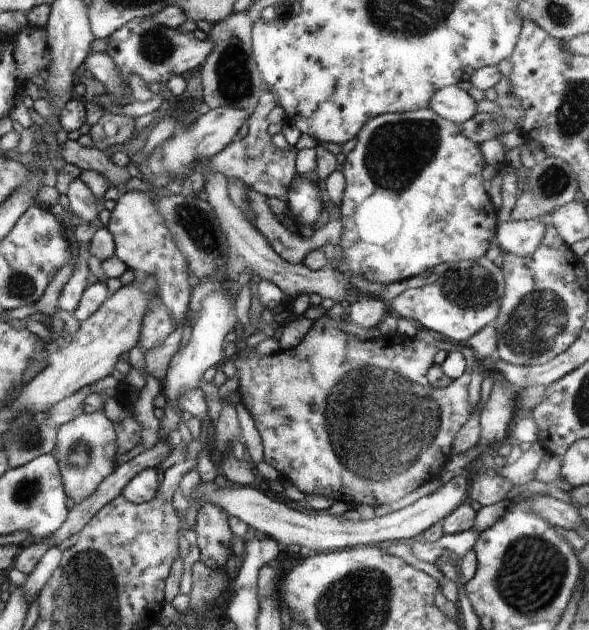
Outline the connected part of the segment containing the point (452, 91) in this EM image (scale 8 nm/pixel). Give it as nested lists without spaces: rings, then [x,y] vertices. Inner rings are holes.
[[[452,85],[444,86],[434,93],[429,108],[440,117],[461,124],[477,112],[477,103],[466,90]]]

